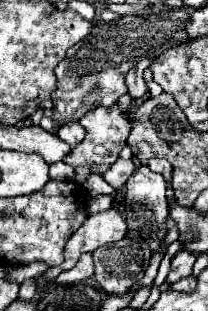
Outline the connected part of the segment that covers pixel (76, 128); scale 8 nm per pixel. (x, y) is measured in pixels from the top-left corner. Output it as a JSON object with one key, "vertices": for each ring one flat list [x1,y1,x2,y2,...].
{"vertices":[[67,121,65,125,61,125,61,127,59,127,57,135,59,135,65,143,69,143,71,147,75,147,77,143,81,143,81,141,83,141,85,129,81,129,81,125,79,125,77,121]]}

